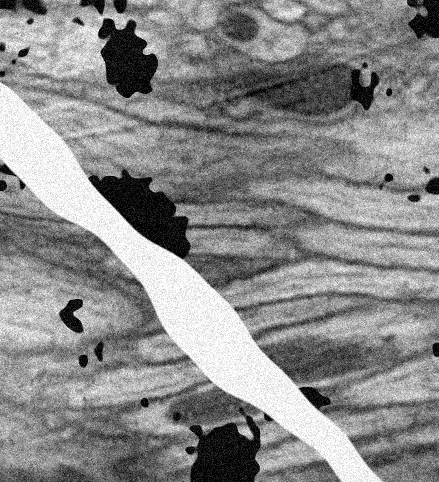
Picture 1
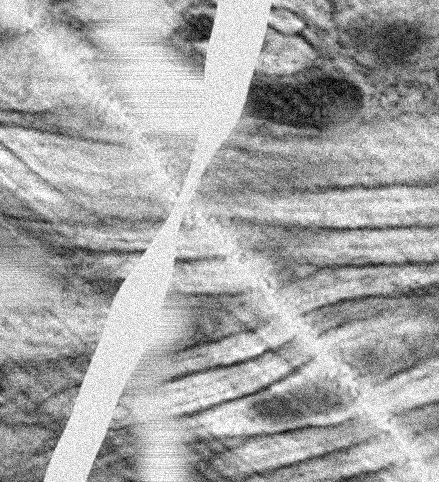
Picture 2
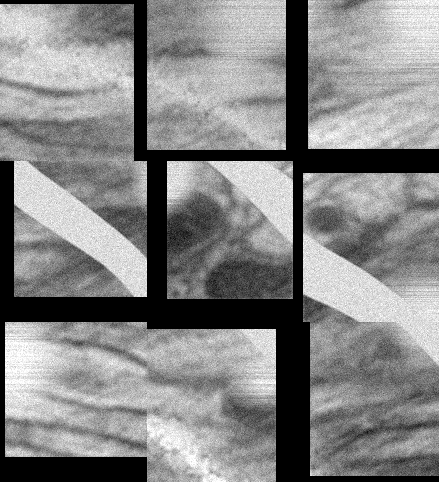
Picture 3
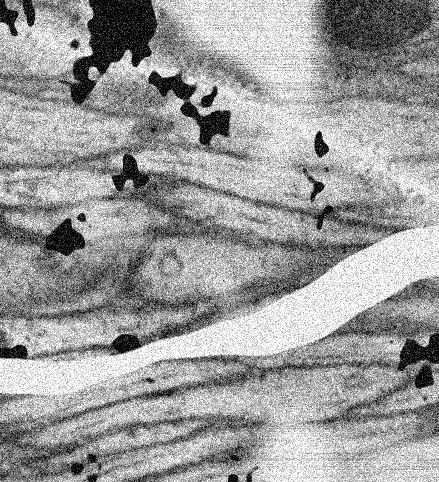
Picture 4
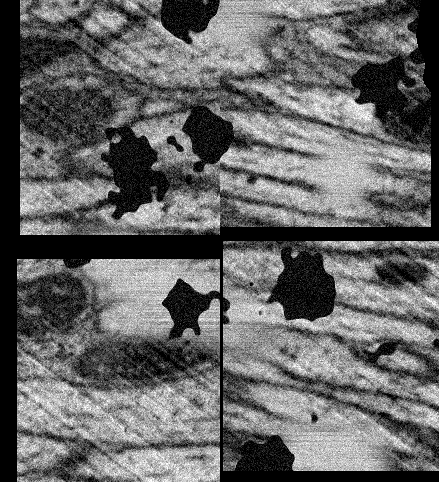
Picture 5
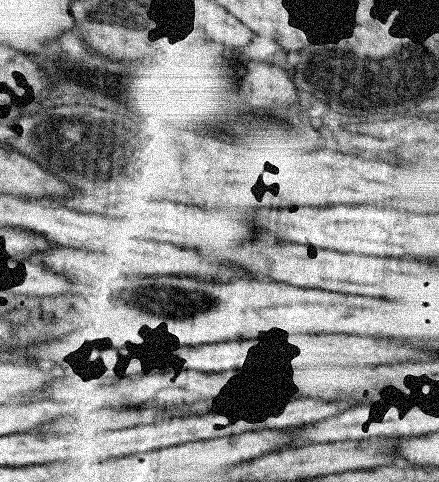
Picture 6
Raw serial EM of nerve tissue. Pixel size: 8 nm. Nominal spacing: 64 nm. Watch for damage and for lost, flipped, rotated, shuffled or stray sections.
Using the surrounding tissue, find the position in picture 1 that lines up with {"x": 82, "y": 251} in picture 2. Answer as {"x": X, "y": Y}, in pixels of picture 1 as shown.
{"x": 67, "y": 243}

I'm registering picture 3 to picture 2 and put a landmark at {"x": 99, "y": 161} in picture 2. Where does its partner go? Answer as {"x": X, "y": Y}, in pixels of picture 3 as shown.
{"x": 327, "y": 130}

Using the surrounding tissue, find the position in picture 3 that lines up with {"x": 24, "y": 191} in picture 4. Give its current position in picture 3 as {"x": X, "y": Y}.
{"x": 106, "y": 196}

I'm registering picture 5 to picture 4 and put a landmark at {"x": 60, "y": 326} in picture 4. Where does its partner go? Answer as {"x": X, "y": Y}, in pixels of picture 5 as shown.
{"x": 320, "y": 97}

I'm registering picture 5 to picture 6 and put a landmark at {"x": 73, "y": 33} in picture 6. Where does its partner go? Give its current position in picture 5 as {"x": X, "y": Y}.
{"x": 103, "y": 0}

